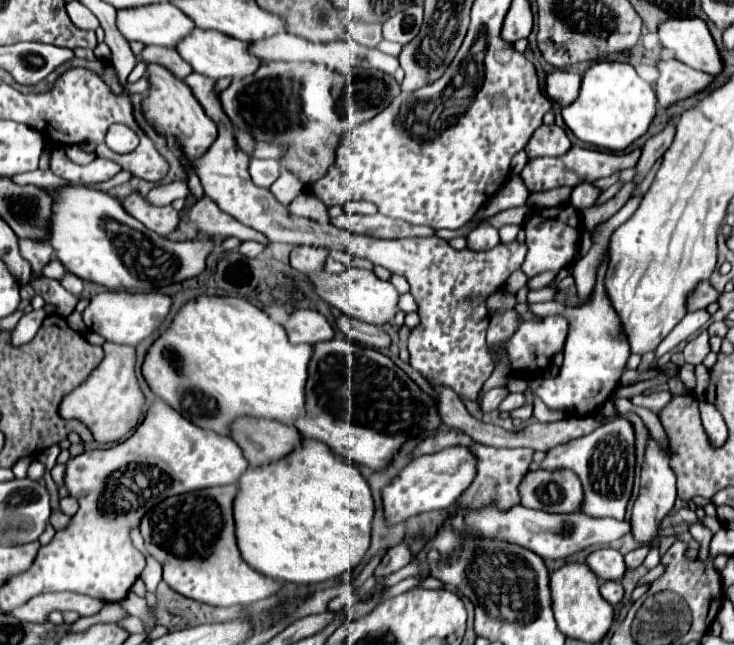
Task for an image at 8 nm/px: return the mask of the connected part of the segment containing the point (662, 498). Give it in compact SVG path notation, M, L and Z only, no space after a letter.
M653 437L647 439L645 445L645 459L643 459L643 467L641 467L641 485L639 485L639 493L637 499L633 503L633 515L631 515L631 529L637 541L653 541L657 535L657 527L659 521L673 509L673 503L677 499L677 487L675 487L675 473L669 465L671 461L671 447L667 445L665 449L661 447L661 443Z

